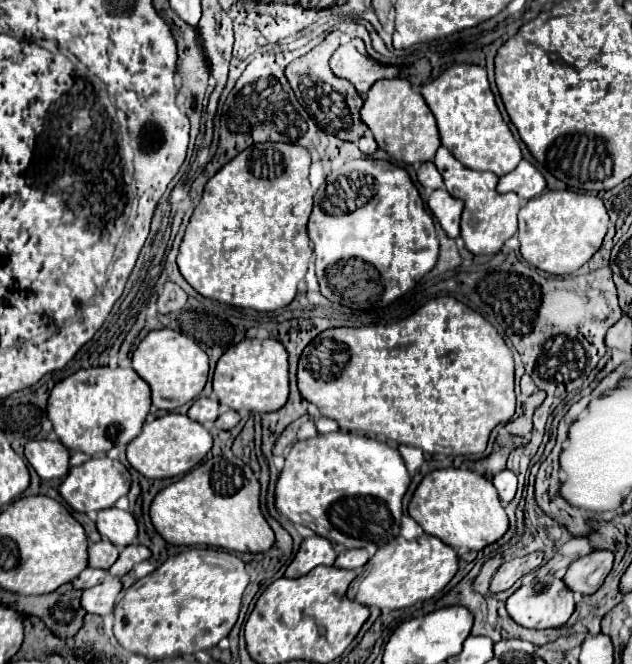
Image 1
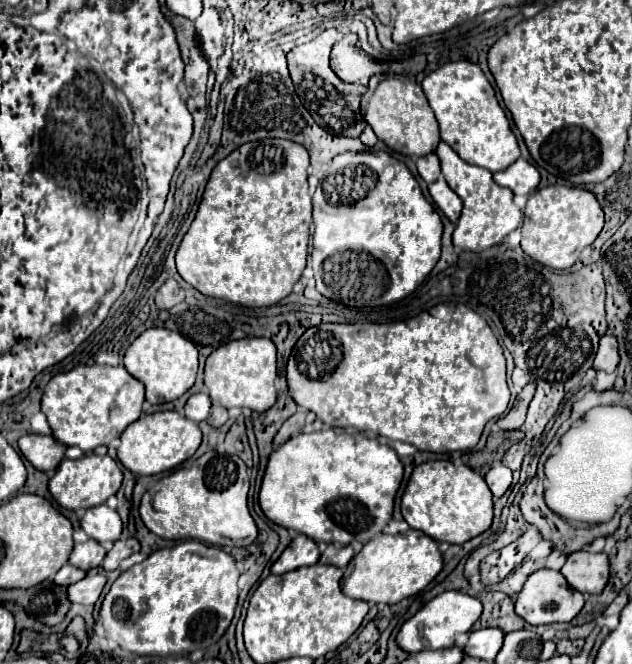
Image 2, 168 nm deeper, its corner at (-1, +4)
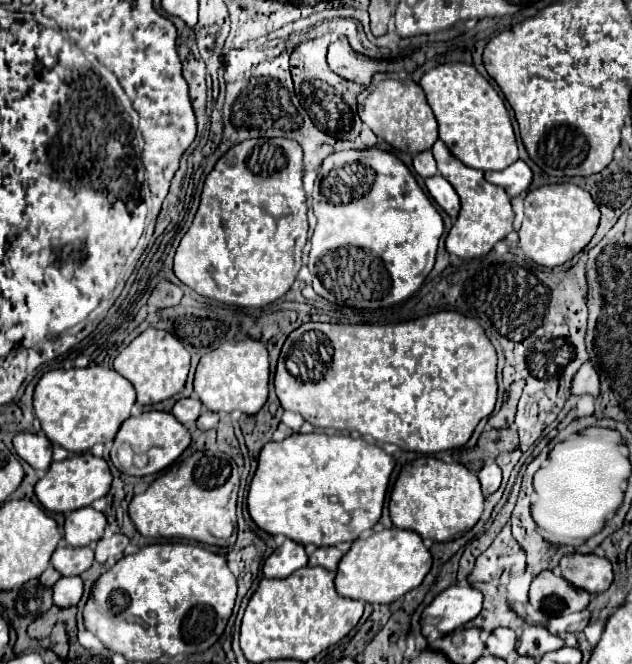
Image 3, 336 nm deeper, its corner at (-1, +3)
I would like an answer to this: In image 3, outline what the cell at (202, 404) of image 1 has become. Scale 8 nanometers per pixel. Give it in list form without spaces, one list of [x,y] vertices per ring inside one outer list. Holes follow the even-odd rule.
[[[186,397],[186,399],[180,399],[174,409],[172,409],[172,415],[180,421],[180,423],[188,423],[188,421],[196,421],[202,413],[202,403],[200,399],[194,399],[194,397]]]

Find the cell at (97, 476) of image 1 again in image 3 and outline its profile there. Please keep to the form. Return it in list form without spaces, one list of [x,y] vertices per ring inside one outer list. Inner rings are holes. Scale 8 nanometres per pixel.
[[[90,451],[72,455],[64,461],[54,461],[48,469],[48,473],[36,483],[36,497],[40,503],[54,513],[70,513],[84,505],[92,505],[92,501],[104,497],[110,491],[112,485],[112,473],[108,463],[102,457],[92,455]]]

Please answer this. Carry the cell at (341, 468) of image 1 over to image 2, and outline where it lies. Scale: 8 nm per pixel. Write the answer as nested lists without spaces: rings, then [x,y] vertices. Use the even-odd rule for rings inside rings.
[[[332,430],[298,434],[270,454],[258,502],[270,522],[282,528],[294,528],[296,532],[312,538],[314,542],[350,544],[356,540],[364,544],[370,538],[378,536],[392,518],[394,496],[400,488],[402,474],[404,468],[396,452],[388,446],[378,444],[376,440],[356,438],[350,434],[334,434]]]

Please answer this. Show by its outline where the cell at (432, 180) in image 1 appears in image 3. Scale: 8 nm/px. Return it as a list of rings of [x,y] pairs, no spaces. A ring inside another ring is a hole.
[[[422,151],[414,157],[414,171],[420,175],[420,177],[434,177],[438,175],[438,169],[436,169],[436,161],[432,157],[432,151]]]

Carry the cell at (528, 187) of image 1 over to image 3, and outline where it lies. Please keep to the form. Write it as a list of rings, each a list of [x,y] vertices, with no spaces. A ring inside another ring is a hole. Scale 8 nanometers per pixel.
[[[516,161],[510,167],[506,167],[504,171],[486,171],[484,177],[492,183],[492,185],[500,185],[504,187],[504,191],[510,197],[516,197],[524,191],[528,191],[530,183],[532,183],[532,171],[524,161]]]

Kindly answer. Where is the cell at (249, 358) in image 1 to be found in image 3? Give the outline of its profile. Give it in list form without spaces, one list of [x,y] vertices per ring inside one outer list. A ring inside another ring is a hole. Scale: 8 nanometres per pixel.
[[[240,339],[226,341],[200,359],[194,377],[194,391],[210,411],[232,413],[238,409],[246,415],[256,415],[268,401],[268,383],[270,359],[264,343],[256,339]]]

